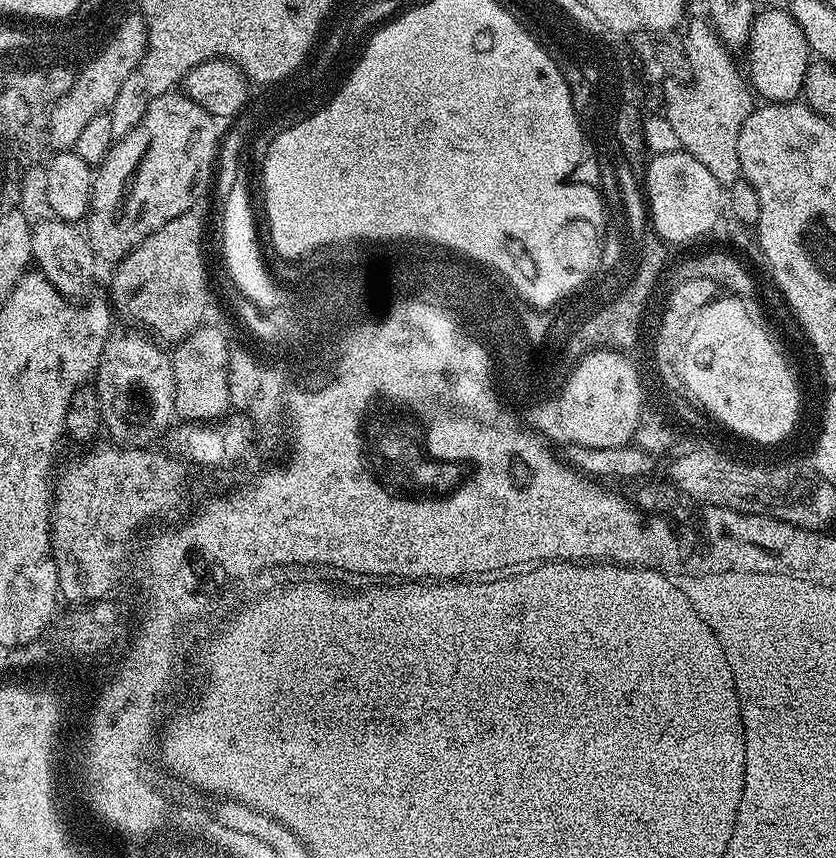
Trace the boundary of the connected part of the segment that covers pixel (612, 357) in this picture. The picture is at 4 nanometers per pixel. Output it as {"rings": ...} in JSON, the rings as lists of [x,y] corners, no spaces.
{"rings":[[[598,348],[592,355],[574,364],[574,375],[572,380],[569,380],[567,392],[562,395],[563,411],[558,416],[560,428],[569,436],[567,439],[571,443],[581,444],[586,448],[622,447],[635,437],[639,414],[644,406],[644,397],[642,397],[640,372],[636,369],[635,362],[628,356],[631,355],[614,348]]]}

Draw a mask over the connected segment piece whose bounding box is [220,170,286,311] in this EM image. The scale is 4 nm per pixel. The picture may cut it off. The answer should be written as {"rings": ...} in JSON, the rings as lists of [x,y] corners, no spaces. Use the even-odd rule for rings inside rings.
{"rings":[[[240,170],[238,174],[238,182],[228,198],[226,204],[226,220],[221,222],[222,235],[226,242],[226,256],[228,256],[228,264],[230,270],[234,272],[234,280],[240,284],[240,288],[244,290],[246,298],[262,311],[274,309],[277,305],[281,305],[286,301],[286,288],[278,286],[264,260],[264,248],[257,234],[257,226],[255,220],[252,219],[253,211],[248,206],[248,198],[246,198],[246,188],[244,188],[244,174]]]}

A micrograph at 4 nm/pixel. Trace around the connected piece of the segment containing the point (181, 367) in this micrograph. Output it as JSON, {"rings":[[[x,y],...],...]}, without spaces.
{"rings":[[[220,326],[198,327],[171,349],[174,366],[174,402],[181,421],[213,422],[229,411],[227,386],[230,343]]]}

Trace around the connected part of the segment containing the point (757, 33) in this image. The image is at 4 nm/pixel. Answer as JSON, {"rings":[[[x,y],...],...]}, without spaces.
{"rings":[[[783,7],[757,11],[752,33],[746,45],[746,76],[757,97],[768,102],[792,102],[804,91],[804,79],[810,63],[810,49],[802,26]]]}

